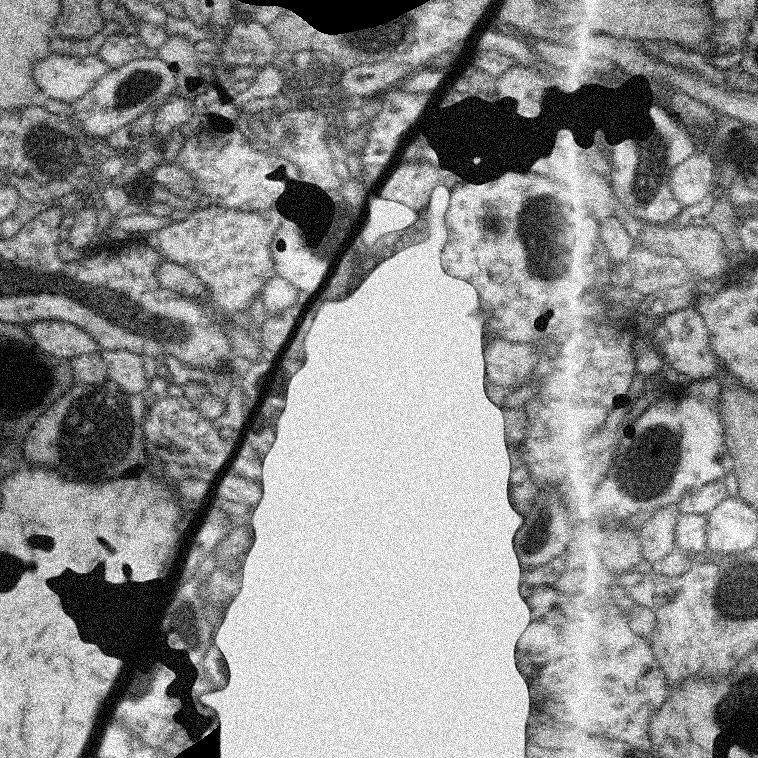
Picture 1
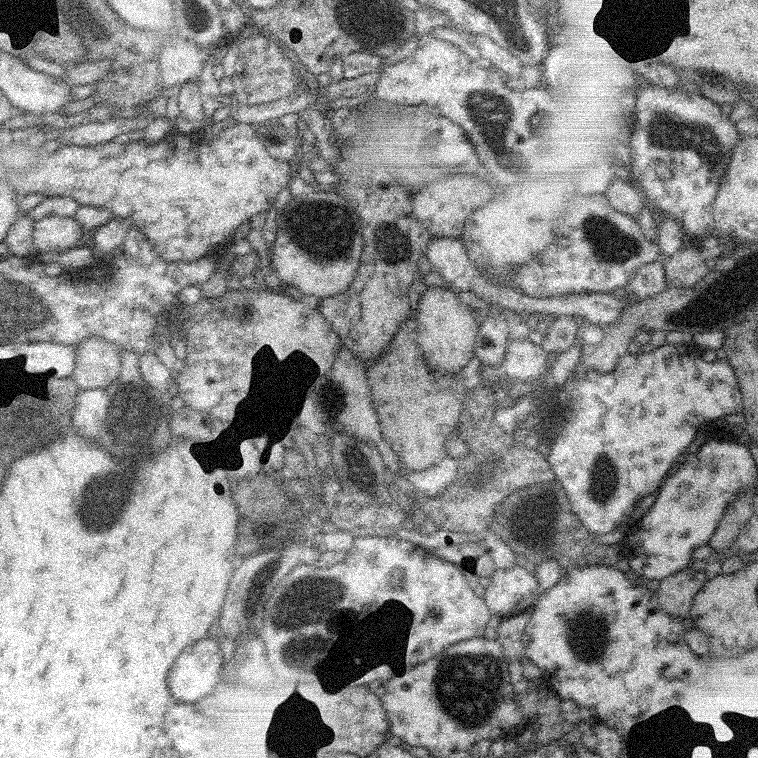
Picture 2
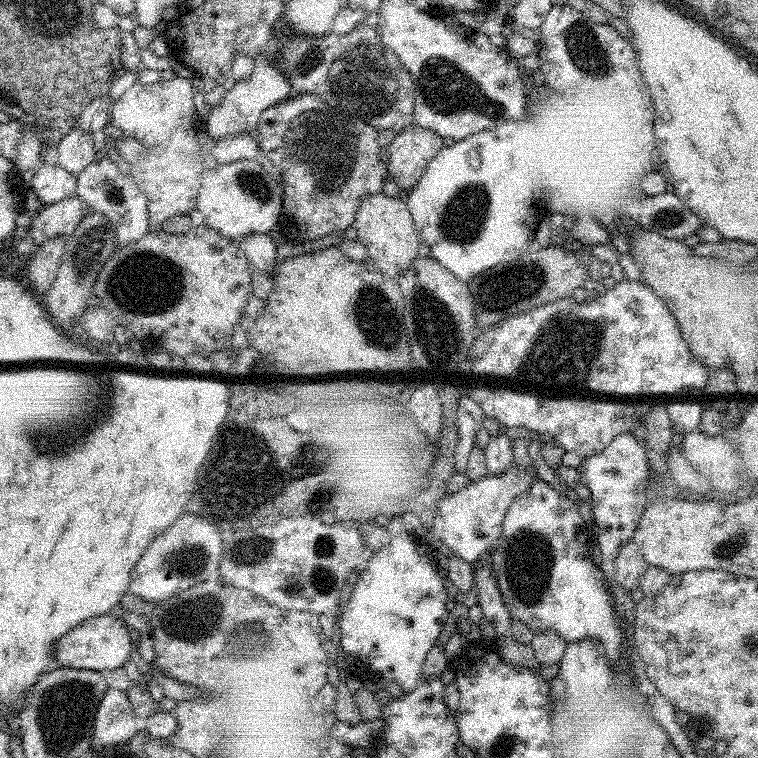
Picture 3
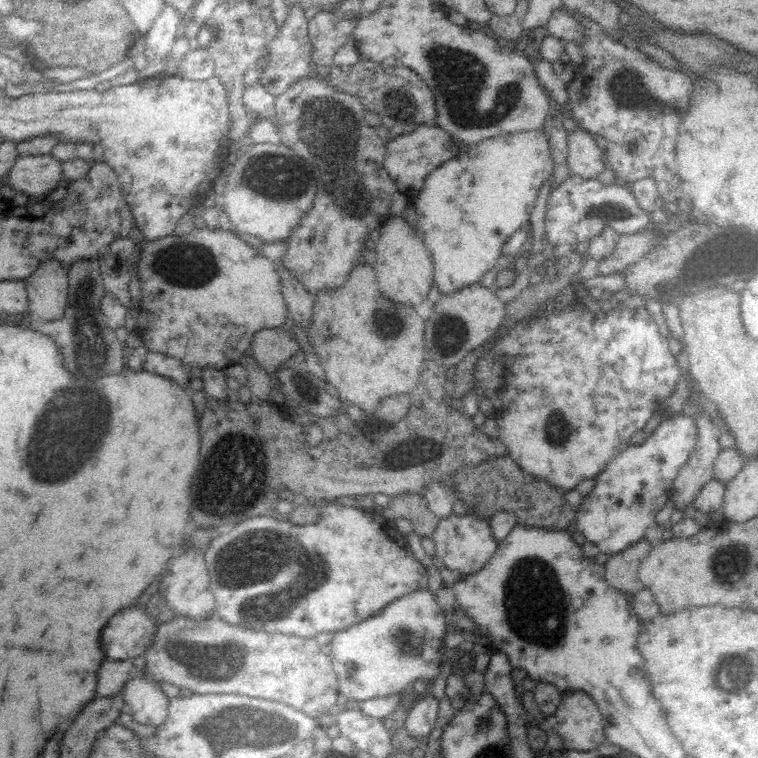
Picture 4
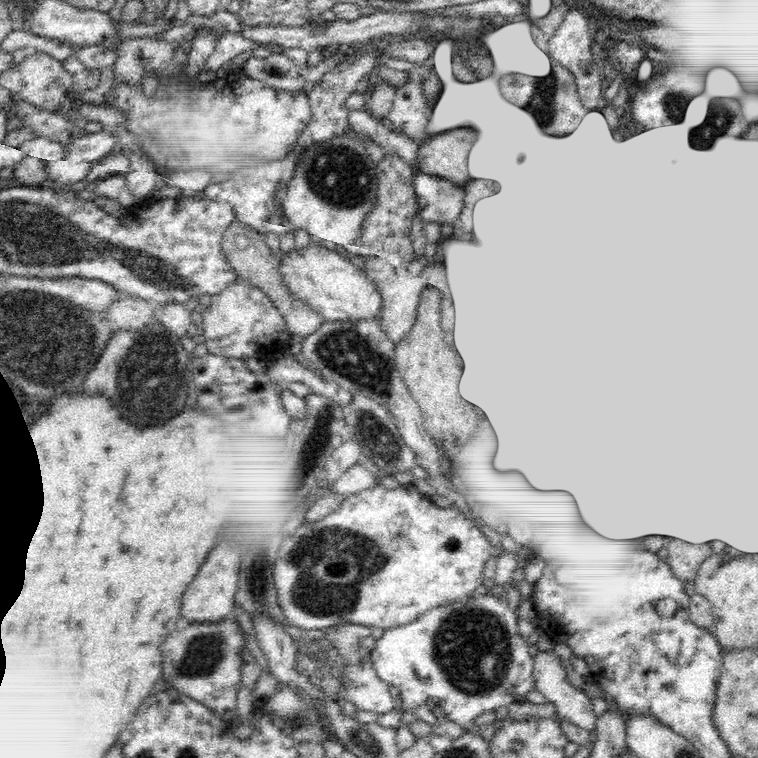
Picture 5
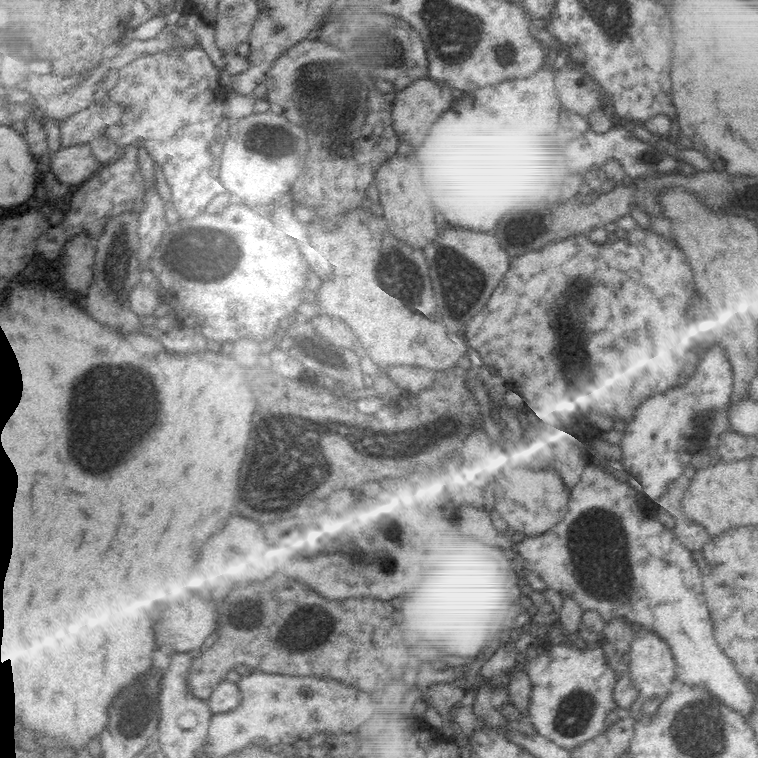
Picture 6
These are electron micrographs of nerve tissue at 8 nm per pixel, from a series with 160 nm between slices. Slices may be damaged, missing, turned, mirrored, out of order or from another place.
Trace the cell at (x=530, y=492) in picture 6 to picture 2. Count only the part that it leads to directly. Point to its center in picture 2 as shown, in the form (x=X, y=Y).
(x=513, y=591)

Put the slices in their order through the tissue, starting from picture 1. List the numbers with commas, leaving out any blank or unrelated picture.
1, 5, 2, 4, 6, 3

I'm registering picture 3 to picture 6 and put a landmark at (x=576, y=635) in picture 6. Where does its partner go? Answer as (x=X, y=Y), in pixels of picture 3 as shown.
(x=506, y=670)

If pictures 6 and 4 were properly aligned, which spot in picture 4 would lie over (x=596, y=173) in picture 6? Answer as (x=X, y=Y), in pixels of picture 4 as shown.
(x=589, y=221)

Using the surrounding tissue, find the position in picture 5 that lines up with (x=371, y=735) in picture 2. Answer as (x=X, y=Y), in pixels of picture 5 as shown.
(x=370, y=679)

